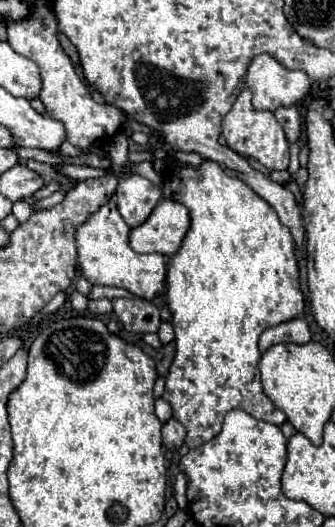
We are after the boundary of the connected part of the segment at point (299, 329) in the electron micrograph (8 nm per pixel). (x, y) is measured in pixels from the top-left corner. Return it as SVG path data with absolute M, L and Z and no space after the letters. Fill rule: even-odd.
M292 318L286 322L280 322L272 328L266 328L260 336L260 352L266 352L274 344L282 342L294 342L294 344L306 344L310 340L308 336L308 324L300 318Z

